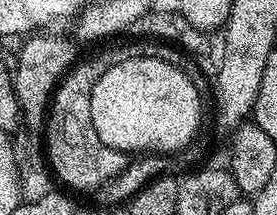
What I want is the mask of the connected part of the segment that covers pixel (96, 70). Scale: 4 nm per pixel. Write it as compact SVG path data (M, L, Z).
M110 47L107 51L84 60L83 63L75 62L54 89L54 98L50 100L50 110L44 124L44 154L54 179L59 184L67 183L71 192L97 192L99 187L103 187L109 179L116 177L126 168L127 152L112 149L104 145L104 141L100 141L100 133L96 133L96 125L92 125L90 106L96 81L104 77L104 73L113 63L127 58L128 51L124 48Z

